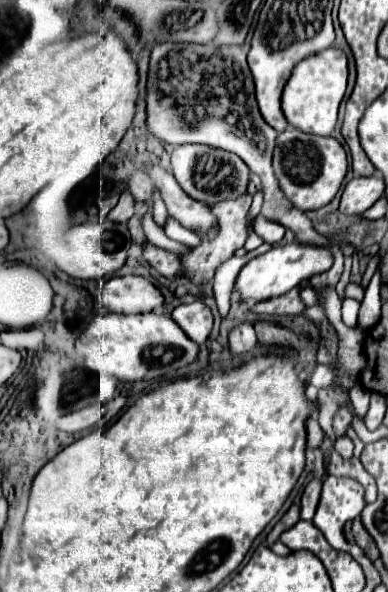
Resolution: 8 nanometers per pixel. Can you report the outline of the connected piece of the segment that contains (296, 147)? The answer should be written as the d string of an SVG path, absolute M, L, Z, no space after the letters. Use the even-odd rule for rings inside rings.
M288 126L276 140L274 150L274 172L288 200L298 206L298 210L318 210L326 206L340 190L342 180L348 170L346 150L332 136L314 136L294 126Z

